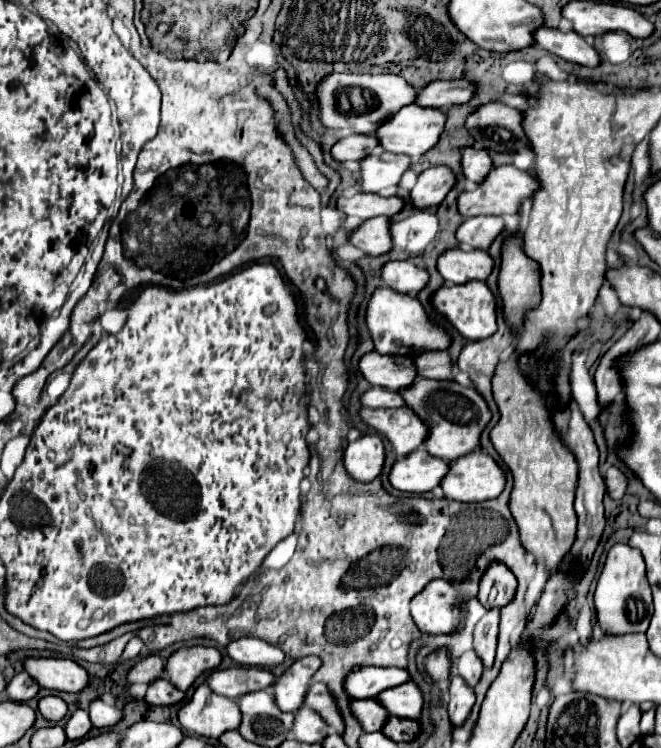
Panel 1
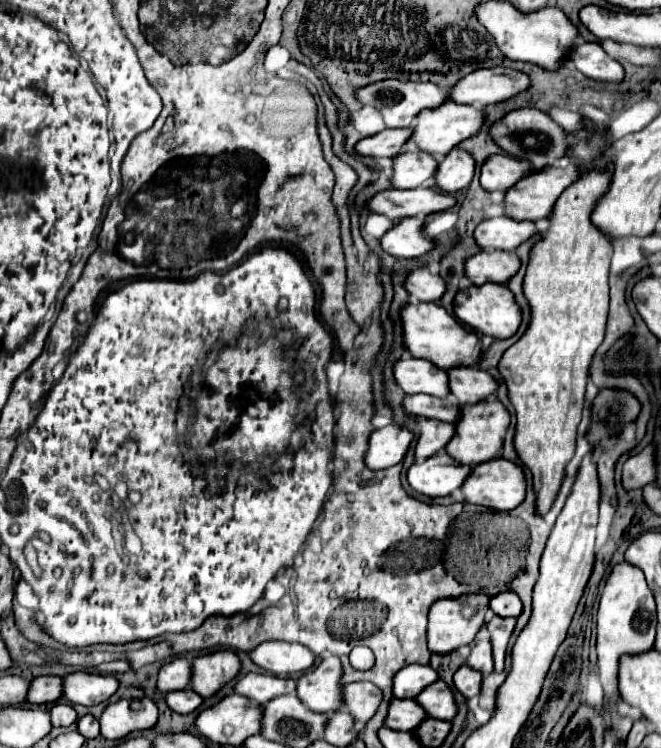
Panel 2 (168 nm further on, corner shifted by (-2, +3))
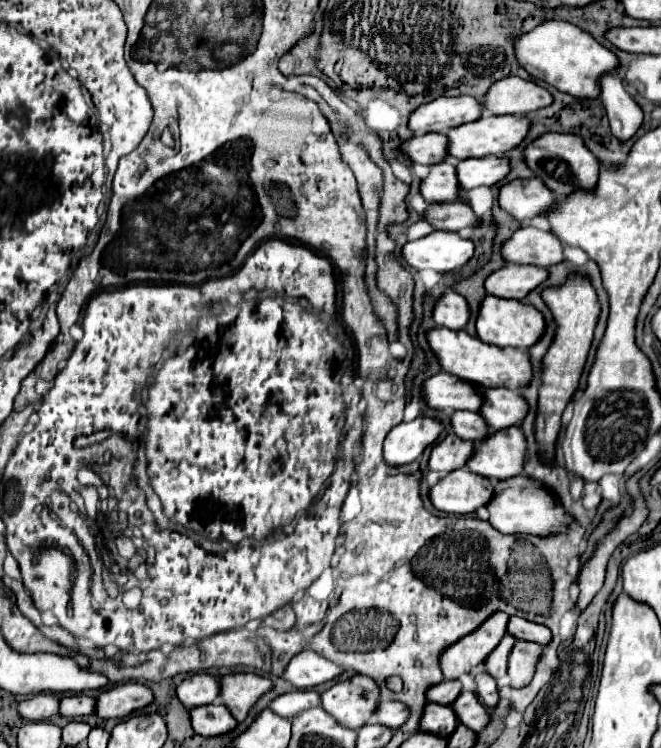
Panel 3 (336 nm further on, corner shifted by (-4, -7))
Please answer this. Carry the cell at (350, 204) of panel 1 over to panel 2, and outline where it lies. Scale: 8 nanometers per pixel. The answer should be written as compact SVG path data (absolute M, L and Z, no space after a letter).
M385 189L375 193L367 199L365 207L371 213L385 215L389 219L403 219L403 217L415 217L415 215L431 215L445 211L455 205L455 197L431 191L431 189L411 189L411 191L399 191L399 189Z

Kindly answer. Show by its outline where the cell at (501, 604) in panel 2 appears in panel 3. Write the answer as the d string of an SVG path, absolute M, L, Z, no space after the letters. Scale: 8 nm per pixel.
M511 617L509 619L509 633L513 633L517 639L523 639L523 641L535 641L541 645L551 643L551 631L547 627L531 623L523 617Z

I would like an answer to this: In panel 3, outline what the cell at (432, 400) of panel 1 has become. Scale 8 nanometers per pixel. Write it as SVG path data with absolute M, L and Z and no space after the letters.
M519 427L503 429L485 441L475 441L475 453L467 461L473 473L487 479L509 479L523 475L527 463L527 439Z

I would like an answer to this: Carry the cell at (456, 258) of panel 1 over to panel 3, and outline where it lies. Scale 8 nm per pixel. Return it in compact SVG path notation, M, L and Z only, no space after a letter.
M507 265L495 271L487 281L485 289L489 295L503 299L523 301L533 289L549 279L549 271L535 265Z

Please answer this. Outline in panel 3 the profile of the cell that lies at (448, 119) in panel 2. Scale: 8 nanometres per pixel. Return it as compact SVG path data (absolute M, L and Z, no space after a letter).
M491 115L481 117L479 121L465 123L461 127L455 127L447 133L449 137L449 155L457 159L469 159L469 157L483 157L483 155L503 155L523 143L531 129L531 119L525 115Z

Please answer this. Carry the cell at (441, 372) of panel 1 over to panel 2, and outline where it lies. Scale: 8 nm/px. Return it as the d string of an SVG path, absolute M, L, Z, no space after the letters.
M457 365L453 369L447 369L447 377L449 377L451 395L457 399L459 405L487 399L497 389L497 381L489 373L477 367Z

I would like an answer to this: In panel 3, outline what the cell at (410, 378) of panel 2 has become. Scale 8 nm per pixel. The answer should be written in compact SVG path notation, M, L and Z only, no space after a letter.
M439 373L433 375L423 385L423 397L433 409L453 409L453 411L479 411L481 389L475 389L473 383L455 379L455 375Z

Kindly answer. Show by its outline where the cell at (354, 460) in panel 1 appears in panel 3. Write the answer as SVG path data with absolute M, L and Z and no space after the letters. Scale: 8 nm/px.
M419 415L409 423L399 423L385 439L385 461L389 465L405 465L415 461L425 451L425 447L437 441L443 427L445 425L441 419L425 415Z

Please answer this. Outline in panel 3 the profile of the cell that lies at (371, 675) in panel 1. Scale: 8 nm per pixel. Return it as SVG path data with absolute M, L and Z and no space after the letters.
M443 681L439 685L433 685L427 691L427 699L433 703L441 703L441 705L451 705L459 693L461 693L461 681Z

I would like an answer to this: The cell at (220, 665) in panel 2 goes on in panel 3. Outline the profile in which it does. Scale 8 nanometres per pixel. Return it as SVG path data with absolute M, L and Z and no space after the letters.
M235 673L221 679L221 699L237 721L245 721L255 703L273 689L269 677L255 673Z

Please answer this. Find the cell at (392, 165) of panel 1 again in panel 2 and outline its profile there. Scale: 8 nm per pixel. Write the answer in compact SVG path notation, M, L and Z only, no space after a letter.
M403 151L393 157L393 177L391 185L395 189L415 189L429 177L433 177L437 163L429 153L423 151Z

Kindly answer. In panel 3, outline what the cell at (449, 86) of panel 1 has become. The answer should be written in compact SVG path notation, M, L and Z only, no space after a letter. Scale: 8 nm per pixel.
M505 77L485 95L483 107L495 115L525 115L553 103L553 95L533 81Z

